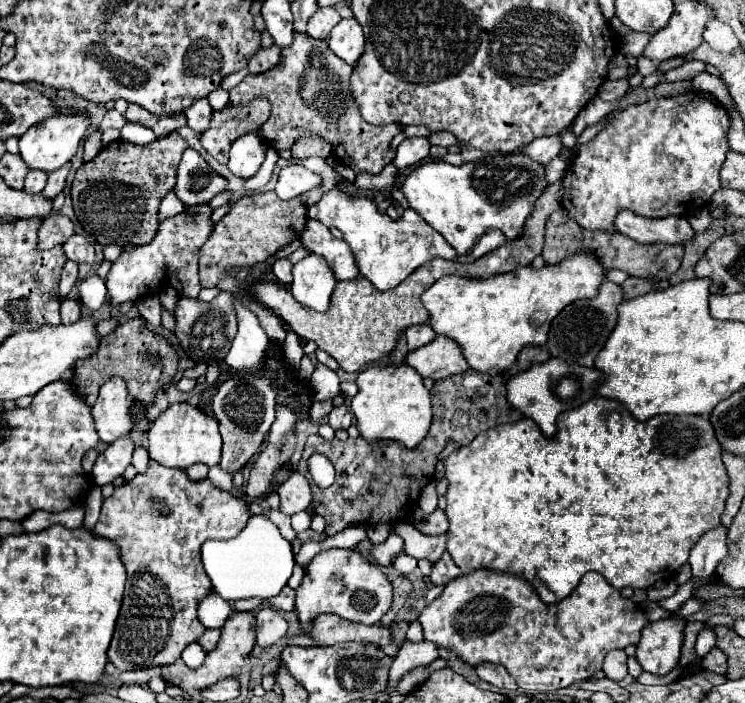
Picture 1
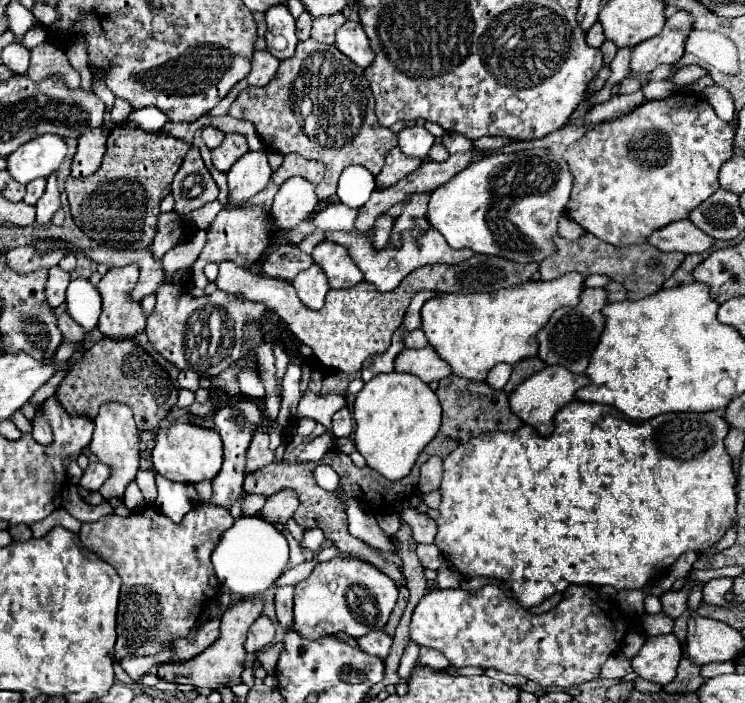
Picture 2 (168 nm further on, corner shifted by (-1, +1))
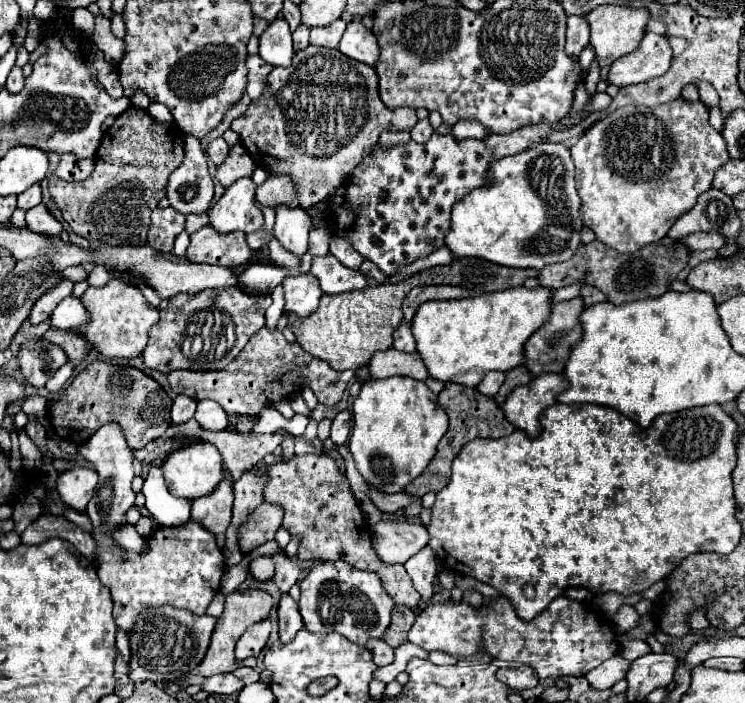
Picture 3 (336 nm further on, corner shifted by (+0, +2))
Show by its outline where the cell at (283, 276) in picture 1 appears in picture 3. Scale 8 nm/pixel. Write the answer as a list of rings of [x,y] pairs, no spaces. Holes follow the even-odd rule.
[[[277,239],[269,241],[269,259],[279,267],[299,267],[301,263],[301,259],[291,255],[287,249],[283,249],[283,245]]]

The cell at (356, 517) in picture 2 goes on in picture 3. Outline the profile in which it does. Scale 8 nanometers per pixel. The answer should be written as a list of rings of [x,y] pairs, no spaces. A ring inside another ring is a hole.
[[[429,545],[425,549],[421,549],[417,555],[413,555],[405,563],[405,569],[407,569],[417,593],[421,595],[421,601],[425,605],[429,605],[429,601],[435,593],[435,575],[437,575],[437,555],[433,553],[433,549]]]

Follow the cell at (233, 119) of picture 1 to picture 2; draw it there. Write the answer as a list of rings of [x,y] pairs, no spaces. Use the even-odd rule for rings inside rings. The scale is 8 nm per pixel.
[[[228,132],[222,140],[222,144],[218,148],[212,148],[210,154],[212,154],[212,162],[214,166],[220,170],[220,172],[228,172],[230,166],[234,164],[234,160],[238,160],[238,156],[246,154],[248,152],[248,142],[246,142],[246,136],[242,134],[234,134],[234,132]]]

